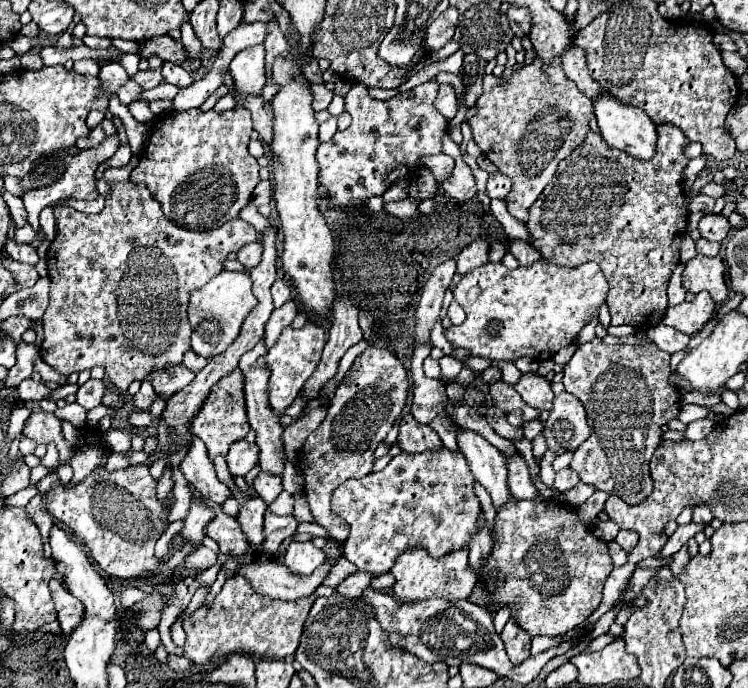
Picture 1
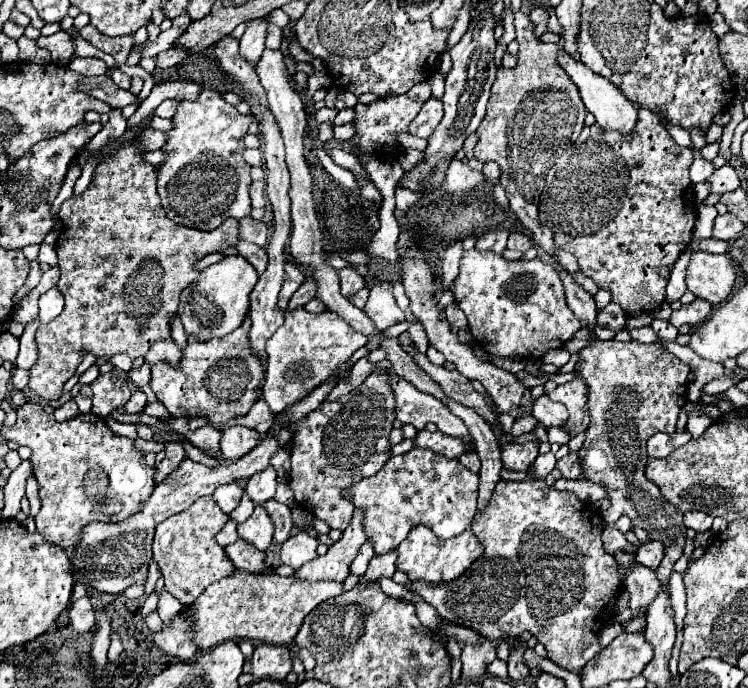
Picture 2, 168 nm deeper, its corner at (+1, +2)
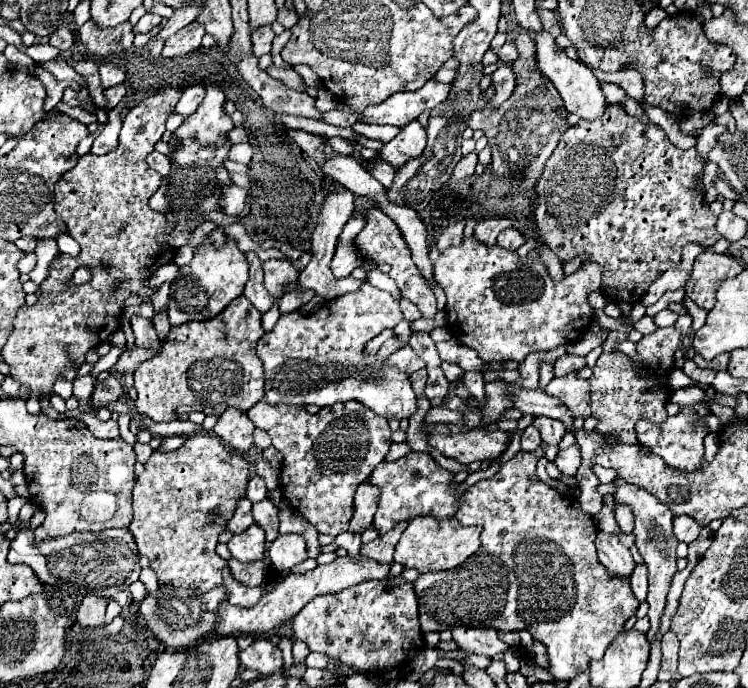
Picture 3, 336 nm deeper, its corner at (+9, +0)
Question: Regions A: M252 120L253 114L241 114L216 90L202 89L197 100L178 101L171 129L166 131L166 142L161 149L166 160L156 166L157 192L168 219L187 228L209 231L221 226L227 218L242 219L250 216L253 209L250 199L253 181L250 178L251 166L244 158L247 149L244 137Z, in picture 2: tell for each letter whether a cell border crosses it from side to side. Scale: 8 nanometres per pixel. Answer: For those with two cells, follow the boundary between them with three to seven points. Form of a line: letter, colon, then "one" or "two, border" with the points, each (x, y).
A: one

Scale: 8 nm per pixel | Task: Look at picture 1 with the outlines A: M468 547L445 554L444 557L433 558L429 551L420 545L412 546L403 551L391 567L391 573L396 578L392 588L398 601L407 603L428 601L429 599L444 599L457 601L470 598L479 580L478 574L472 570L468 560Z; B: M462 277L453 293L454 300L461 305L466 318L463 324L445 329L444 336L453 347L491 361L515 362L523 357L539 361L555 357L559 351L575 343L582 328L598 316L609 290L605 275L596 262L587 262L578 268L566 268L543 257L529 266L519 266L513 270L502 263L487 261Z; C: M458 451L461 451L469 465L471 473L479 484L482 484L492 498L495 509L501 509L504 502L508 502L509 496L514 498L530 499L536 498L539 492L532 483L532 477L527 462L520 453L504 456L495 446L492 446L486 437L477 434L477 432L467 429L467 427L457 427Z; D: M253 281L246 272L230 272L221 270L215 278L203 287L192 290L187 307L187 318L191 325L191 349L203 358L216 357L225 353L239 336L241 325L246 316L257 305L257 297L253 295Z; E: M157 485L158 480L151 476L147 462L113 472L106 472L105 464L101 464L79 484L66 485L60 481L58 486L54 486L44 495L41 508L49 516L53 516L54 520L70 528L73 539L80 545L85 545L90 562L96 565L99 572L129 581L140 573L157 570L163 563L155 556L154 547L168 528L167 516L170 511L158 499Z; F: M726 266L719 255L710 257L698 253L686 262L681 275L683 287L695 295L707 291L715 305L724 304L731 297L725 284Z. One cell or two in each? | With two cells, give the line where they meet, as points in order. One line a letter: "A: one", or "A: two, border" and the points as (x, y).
A: one
B: one
C: two, border (506, 456), (504, 459), (507, 472), (506, 485), (510, 494)
D: one
E: one
F: one

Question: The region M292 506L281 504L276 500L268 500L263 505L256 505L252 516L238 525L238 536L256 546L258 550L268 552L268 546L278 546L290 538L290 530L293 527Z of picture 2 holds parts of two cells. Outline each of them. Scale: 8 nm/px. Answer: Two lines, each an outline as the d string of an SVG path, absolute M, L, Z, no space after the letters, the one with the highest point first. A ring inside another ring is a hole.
M274 499L268 500L263 506L273 522L273 543L280 547L291 535L290 530L293 527L292 506L281 504Z
M256 505L245 522L238 525L238 536L256 546L258 550L268 552L273 543L273 522L263 505Z

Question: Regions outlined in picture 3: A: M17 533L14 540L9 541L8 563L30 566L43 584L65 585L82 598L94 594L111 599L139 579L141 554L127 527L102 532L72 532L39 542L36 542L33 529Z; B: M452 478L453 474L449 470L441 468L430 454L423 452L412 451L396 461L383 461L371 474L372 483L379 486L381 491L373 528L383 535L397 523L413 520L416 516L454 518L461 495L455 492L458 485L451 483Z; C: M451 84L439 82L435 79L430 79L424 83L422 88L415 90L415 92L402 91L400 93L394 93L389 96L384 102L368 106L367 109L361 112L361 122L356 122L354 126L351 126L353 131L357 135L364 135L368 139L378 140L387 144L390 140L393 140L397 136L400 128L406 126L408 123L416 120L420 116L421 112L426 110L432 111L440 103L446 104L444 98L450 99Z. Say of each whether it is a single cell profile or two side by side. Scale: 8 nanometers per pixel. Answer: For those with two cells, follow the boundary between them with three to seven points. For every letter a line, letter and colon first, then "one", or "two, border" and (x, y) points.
A: one
B: one
C: two, border (361, 122), (373, 124), (390, 123), (399, 128)

